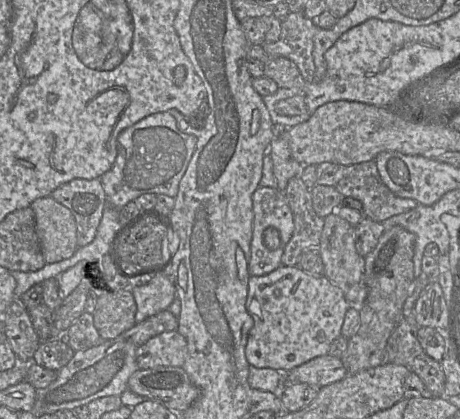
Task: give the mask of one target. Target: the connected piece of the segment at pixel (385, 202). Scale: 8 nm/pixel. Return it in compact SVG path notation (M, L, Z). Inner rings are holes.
M375 160L345 166L335 188L343 197L359 200L364 216L376 222L383 222L419 205L414 199L395 195L383 183Z

